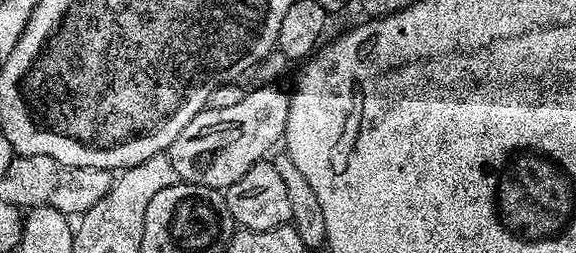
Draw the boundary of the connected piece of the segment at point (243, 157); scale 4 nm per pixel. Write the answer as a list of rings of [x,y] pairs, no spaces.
[[[259,84],[258,89],[250,89],[246,98],[239,104],[229,108],[214,109],[207,107],[176,135],[176,139],[168,150],[168,156],[172,167],[176,167],[176,175],[179,182],[187,185],[199,185],[200,187],[212,187],[225,191],[229,185],[236,183],[244,171],[251,169],[267,156],[266,152],[274,144],[281,142],[286,135],[288,123],[288,111],[290,110],[290,93],[287,90],[277,89],[277,84]]]

